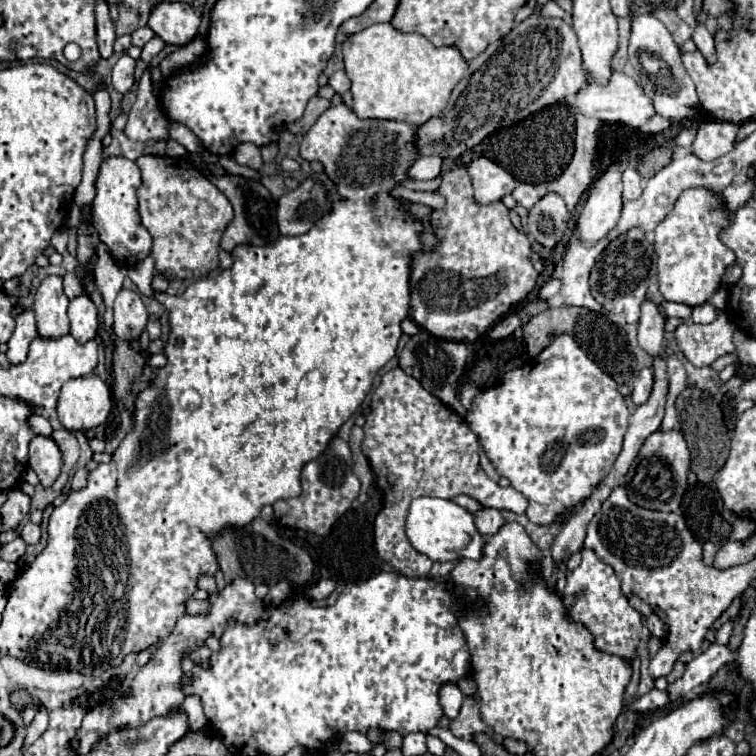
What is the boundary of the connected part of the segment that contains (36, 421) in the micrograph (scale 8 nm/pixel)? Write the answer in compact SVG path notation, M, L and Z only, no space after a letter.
M31 415L29 423L31 423L31 427L33 427L33 431L35 431L37 435L45 435L45 437L49 437L49 435L53 433L53 429L51 429L51 423L49 423L45 417Z

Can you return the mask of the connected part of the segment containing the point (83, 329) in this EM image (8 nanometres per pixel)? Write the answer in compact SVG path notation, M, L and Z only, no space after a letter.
M89 295L75 297L69 305L69 319L71 319L71 335L85 343L97 335L99 329L99 317L97 317L97 307L89 299Z

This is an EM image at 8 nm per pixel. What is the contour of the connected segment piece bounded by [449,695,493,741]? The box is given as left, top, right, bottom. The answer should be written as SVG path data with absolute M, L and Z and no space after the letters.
M465 697L463 707L459 711L459 717L451 721L451 727L455 737L461 739L473 739L475 733L493 733L493 729L489 729L489 725L485 725L481 721L481 713L479 713L479 699L477 697Z

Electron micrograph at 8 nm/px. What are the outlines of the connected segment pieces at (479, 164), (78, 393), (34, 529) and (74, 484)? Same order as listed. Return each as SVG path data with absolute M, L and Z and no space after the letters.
M485 157L475 159L467 167L467 173L475 189L475 201L481 205L501 201L505 195L513 193L513 189L517 187L517 181L503 167L499 167L497 163Z
M97 375L69 379L59 395L59 421L69 431L83 431L101 425L111 413L111 393Z
M27 521L27 523L21 527L21 537L23 537L23 541L25 541L27 545L37 545L39 539L41 539L41 527L35 525L35 523L31 523L31 521Z
M87 467L77 469L75 475L73 475L73 479L71 479L71 489L73 489L73 491L83 489L83 487L87 485L87 477L89 477L89 469L87 469Z

